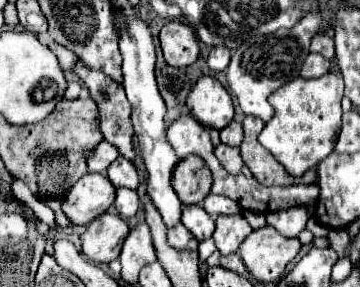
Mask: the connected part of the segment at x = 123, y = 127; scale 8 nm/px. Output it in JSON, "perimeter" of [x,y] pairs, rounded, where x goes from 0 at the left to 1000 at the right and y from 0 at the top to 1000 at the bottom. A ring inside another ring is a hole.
{"perimeter":[[[222,213],[206,233],[211,261],[239,289],[256,345],[278,380],[278,449],[289,484],[328,512],[333,540],[350,554],[372,554],[367,512],[367,422],[361,422],[361,359],[350,345],[344,303],[300,275],[278,247],[256,247]]]}

